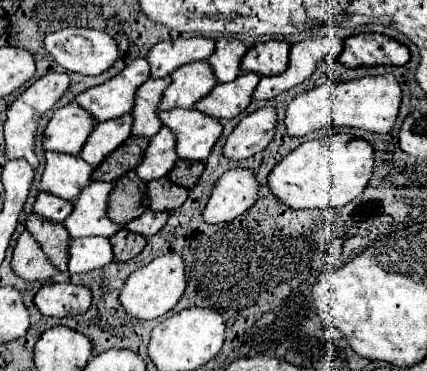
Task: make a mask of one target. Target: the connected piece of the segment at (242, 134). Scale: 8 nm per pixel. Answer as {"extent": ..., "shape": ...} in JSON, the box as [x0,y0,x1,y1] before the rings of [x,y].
{"extent":[223,106,277,160],"shape":[[[265,106],[249,116],[245,116],[237,128],[229,134],[223,154],[229,160],[249,158],[269,146],[277,128],[277,110]]]}

